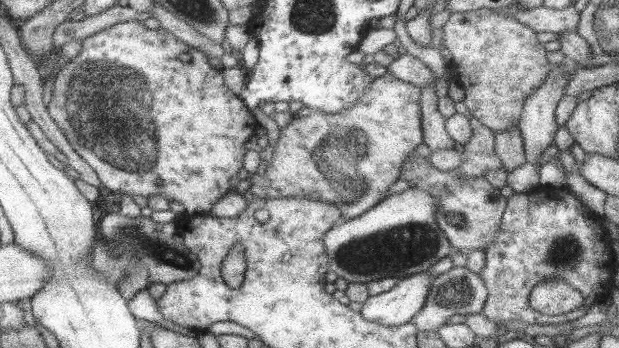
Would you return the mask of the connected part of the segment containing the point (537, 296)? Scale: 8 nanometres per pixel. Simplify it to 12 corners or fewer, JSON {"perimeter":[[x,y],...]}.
{"perimeter":[[561,277],[539,281],[531,306],[549,316],[581,307],[582,295]]}

